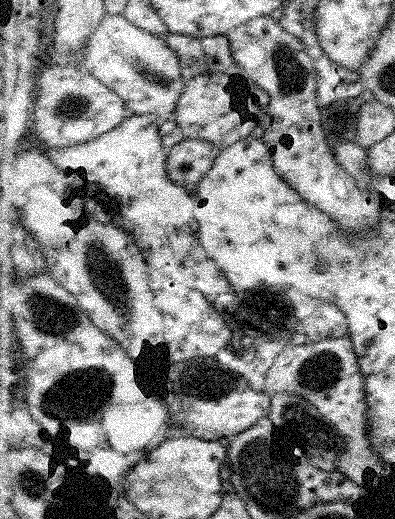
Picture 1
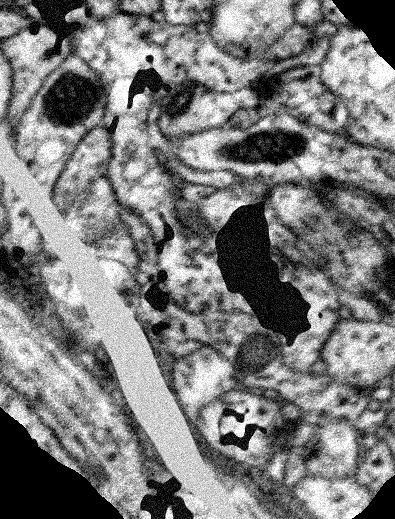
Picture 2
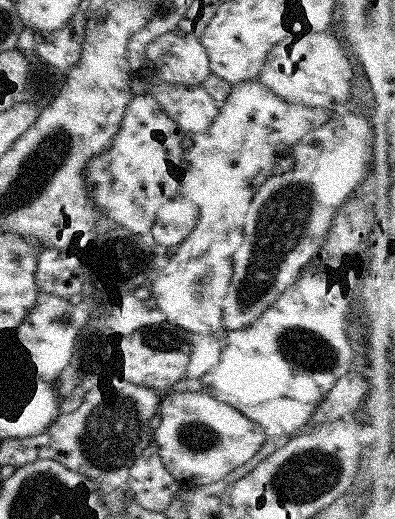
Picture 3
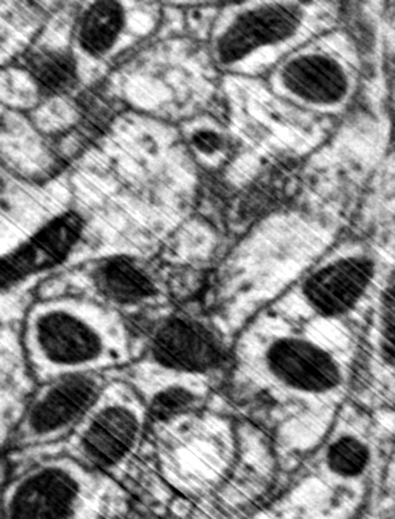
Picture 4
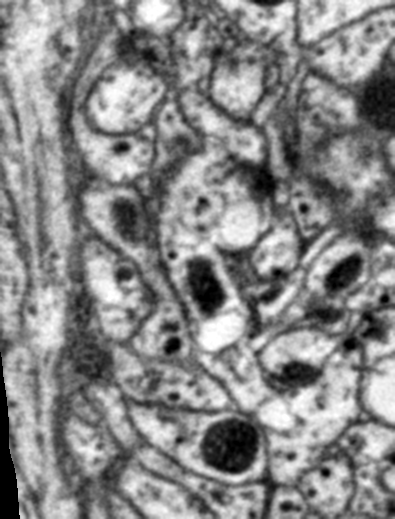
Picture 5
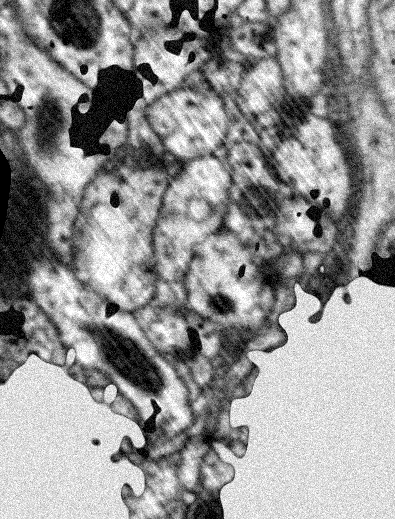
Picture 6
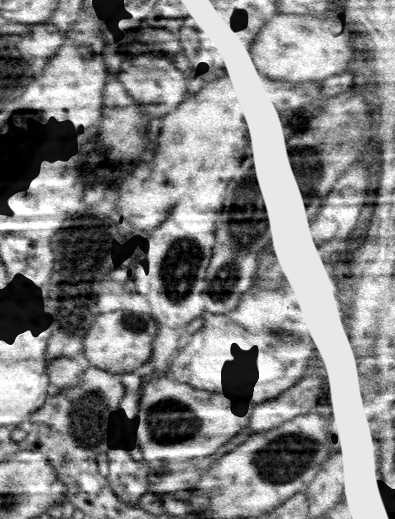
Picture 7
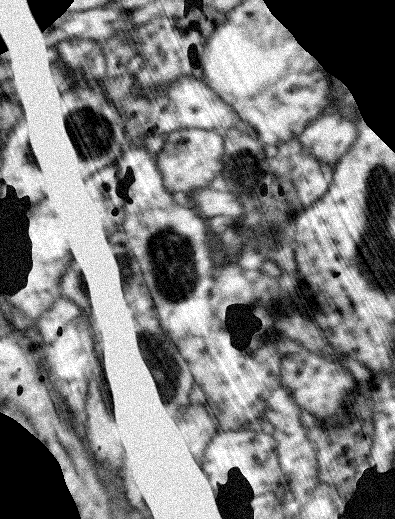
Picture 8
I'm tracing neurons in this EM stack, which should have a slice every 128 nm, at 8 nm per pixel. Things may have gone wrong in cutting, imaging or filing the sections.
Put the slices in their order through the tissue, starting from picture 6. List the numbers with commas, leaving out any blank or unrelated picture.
6, 2, 5, 8, 7, 3, 1, 4

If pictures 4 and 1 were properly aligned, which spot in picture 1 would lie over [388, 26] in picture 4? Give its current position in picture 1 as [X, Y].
[1, 50]

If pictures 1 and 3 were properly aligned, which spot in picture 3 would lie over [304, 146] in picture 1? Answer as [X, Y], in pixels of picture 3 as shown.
[85, 94]

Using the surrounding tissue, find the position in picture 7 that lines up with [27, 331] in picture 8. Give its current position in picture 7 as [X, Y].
[339, 284]

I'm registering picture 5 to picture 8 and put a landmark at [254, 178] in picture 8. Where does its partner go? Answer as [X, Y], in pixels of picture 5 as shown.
[322, 298]

